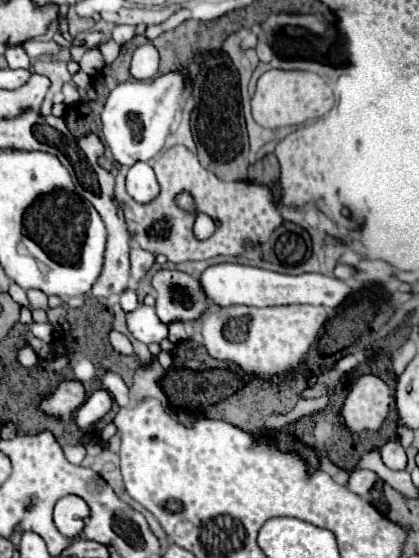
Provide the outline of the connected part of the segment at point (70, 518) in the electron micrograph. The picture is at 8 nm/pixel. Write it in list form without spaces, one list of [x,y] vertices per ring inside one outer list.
[[[67,495],[55,505],[55,525],[65,537],[75,539],[83,529],[83,521],[79,517],[87,517],[87,513],[89,507],[81,497]]]

